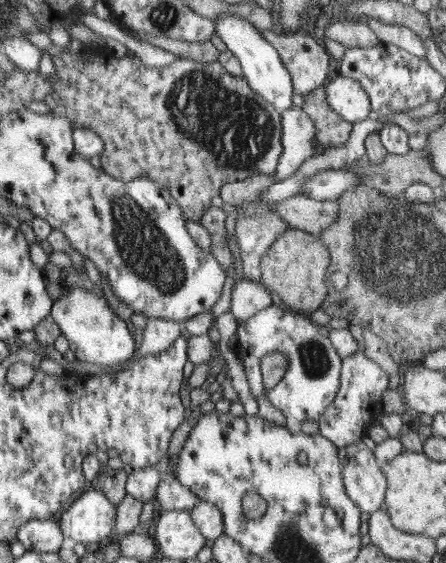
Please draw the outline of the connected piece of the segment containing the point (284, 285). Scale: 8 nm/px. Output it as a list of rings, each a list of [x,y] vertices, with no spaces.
[[[290,228],[262,257],[260,282],[276,297],[277,302],[310,315],[319,309],[319,305],[327,297],[325,271],[330,267],[330,263],[330,251],[319,242],[317,234]]]

